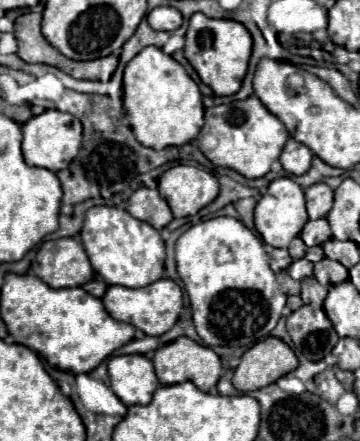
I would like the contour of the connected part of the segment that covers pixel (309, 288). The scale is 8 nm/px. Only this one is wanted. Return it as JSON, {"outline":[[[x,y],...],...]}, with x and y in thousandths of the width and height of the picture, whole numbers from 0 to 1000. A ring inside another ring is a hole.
{"outline":[[[872,626],[839,635],[839,667],[833,671],[839,671],[844,689],[856,689],[856,694],[872,698],[872,707],[894,703],[906,667],[911,667],[911,653],[894,649],[894,644],[883,644],[883,635]]]}

